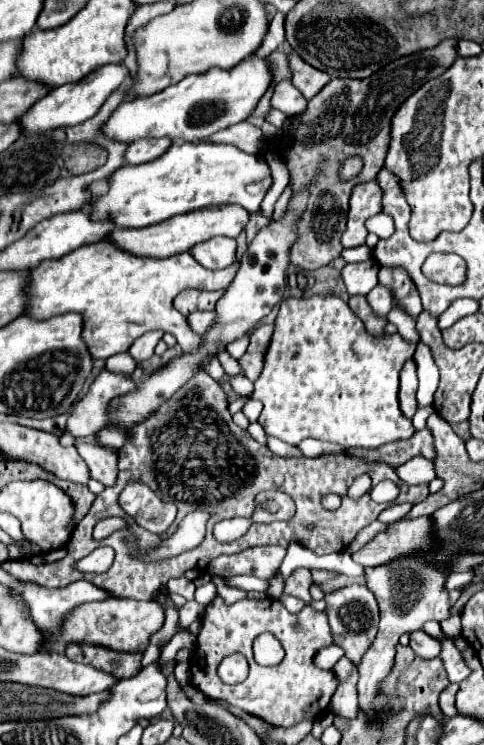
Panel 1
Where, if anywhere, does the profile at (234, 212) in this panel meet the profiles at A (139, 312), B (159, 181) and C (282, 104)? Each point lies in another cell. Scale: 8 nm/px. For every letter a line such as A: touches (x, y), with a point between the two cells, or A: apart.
A: touches (142, 254)
B: touches (188, 212)
C: apart

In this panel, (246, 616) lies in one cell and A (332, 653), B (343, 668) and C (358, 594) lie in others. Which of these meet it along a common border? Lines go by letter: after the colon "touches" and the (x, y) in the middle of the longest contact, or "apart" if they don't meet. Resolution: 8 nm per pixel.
A: touches (315, 655)
B: touches (335, 675)
C: touches (329, 626)

